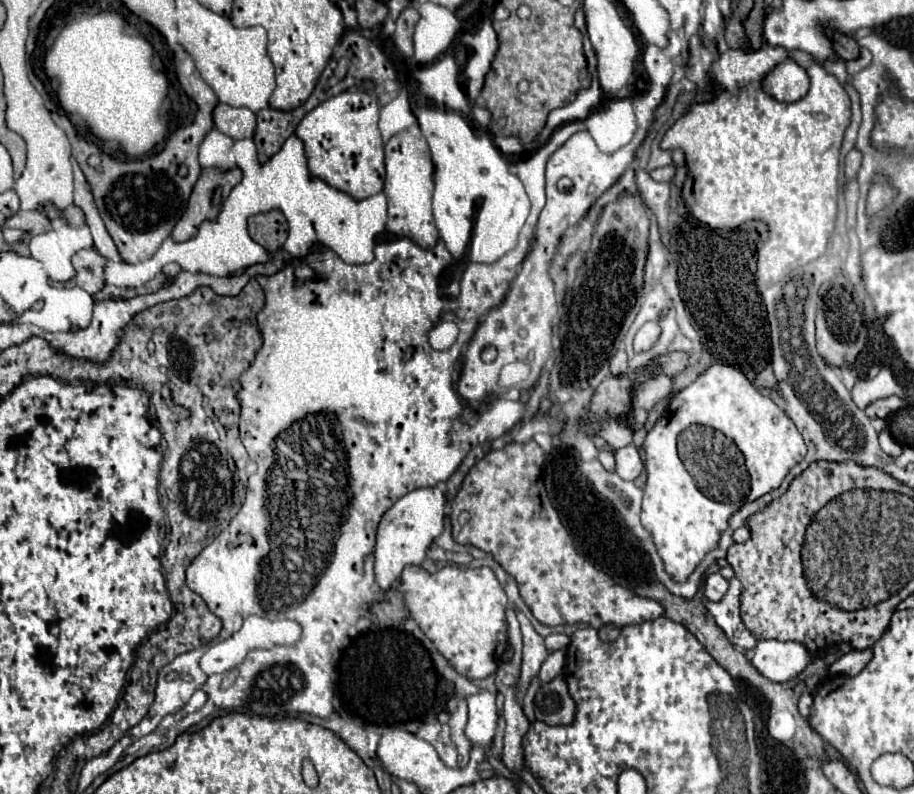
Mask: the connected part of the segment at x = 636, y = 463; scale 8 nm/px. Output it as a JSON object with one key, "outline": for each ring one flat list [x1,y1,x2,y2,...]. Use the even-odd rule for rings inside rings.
{"outline":[[628,445,616,451,616,473,624,481,634,481,642,473,642,461,634,445]]}

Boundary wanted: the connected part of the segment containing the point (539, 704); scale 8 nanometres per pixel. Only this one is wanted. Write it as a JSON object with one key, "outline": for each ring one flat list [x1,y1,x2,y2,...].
{"outline":[[556,677,548,685,542,685,534,699,536,719,546,725,570,725,576,715,576,703,568,693,564,677]]}

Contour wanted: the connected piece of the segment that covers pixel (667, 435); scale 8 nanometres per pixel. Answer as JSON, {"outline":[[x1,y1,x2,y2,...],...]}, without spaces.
{"outline":[[722,363,708,367,692,385,674,395,664,417,644,441,648,481,642,501,642,525,654,537,664,571,672,581,684,583,706,553,718,547,720,535,728,529,732,515,744,503,756,501,782,485,788,471,804,459,806,443,794,423,770,397,758,393,736,367]]}

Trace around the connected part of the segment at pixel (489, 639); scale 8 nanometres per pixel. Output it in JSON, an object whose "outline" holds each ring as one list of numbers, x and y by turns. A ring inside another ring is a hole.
{"outline":[[410,565,394,589,404,595,390,595,386,601,370,605,380,625,398,625,408,615,463,676,484,679,496,673,500,655,508,643,508,623,504,615,508,599,490,567,460,569,446,565,436,573,428,573,424,567]]}

